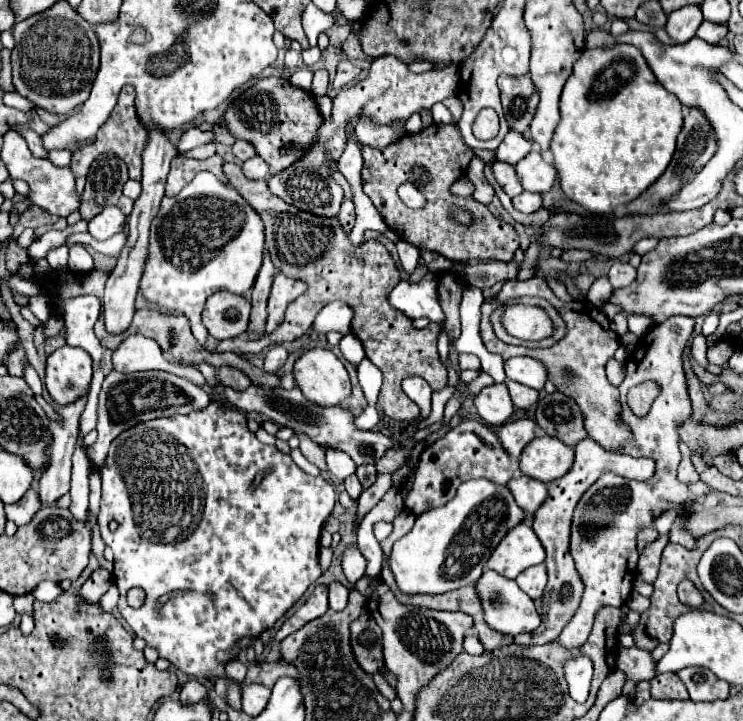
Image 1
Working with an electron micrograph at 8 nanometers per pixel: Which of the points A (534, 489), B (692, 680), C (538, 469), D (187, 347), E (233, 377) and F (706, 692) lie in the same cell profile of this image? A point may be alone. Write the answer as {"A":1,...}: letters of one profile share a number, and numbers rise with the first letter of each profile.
{"A":1,"B":2,"C":3,"D":4,"E":5,"F":2}

